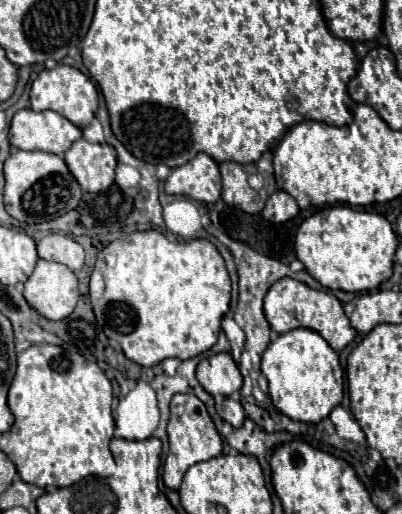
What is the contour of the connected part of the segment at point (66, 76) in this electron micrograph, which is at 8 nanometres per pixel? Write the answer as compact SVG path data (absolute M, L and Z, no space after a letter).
M56 65L54 69L44 69L38 73L38 77L34 79L32 89L30 89L30 103L32 103L34 111L50 109L50 111L64 115L74 125L86 127L98 109L98 91L96 91L94 83L76 67Z

